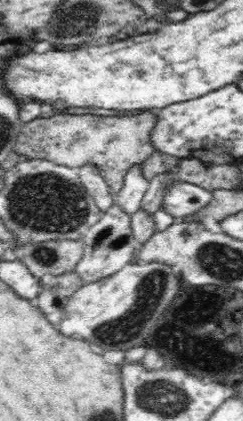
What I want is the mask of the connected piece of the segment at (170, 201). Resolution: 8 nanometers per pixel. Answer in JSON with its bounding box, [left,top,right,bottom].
[161,179,212,218]

